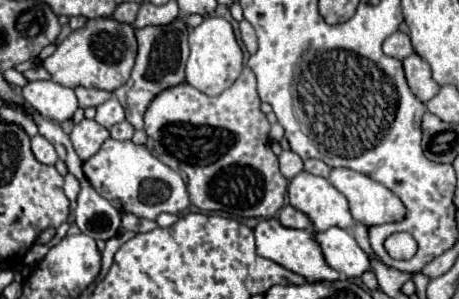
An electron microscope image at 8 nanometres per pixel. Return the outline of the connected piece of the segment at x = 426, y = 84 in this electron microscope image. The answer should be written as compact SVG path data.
M417 54L407 56L403 60L403 68L405 68L405 76L407 76L411 92L421 102L431 100L439 92L439 84L431 78L431 68L421 56L417 56Z

